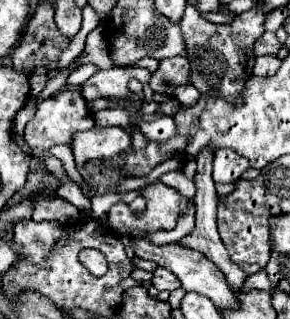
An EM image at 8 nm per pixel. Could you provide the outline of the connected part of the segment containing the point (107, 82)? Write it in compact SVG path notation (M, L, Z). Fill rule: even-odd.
M110 68L110 70L100 70L92 78L88 78L80 90L86 100L94 98L126 98L132 92L128 90L128 80L136 78L142 84L148 84L150 80L150 70L146 68Z

